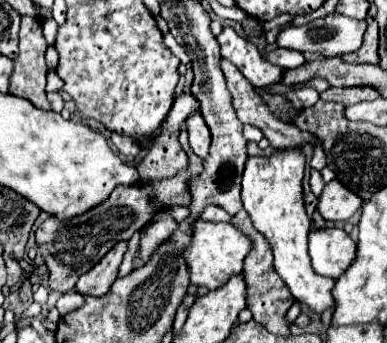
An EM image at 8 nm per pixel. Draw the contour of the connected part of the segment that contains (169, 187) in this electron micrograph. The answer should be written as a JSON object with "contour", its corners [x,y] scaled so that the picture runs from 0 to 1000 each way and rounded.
{"contour":[[[468,370],[463,388],[463,411],[473,423],[473,434],[488,452],[488,493],[473,499],[468,510],[452,510],[442,522],[426,522],[416,534],[354,534],[339,545],[323,539],[302,539],[292,551],[292,563],[282,569],[282,580],[271,580],[271,592],[256,592],[251,603],[220,615],[220,627],[199,627],[189,638],[158,644],[142,627],[132,627],[90,679],[96,697],[96,720],[116,755],[116,773],[127,778],[127,837],[158,854],[173,854],[194,837],[199,813],[225,796],[276,732],[292,726],[297,708],[333,697],[349,673],[370,668],[385,644],[390,644],[390,621],[395,621],[395,592],[411,592],[416,603],[432,598],[488,598],[494,574],[488,574],[488,522],[499,522],[499,510],[519,504],[525,469],[494,440],[483,394],[478,394],[478,370]]]}

